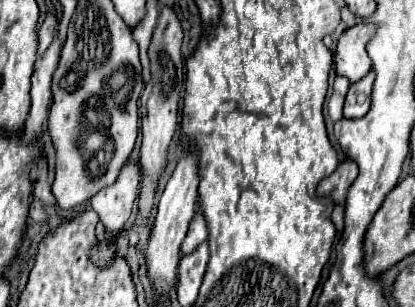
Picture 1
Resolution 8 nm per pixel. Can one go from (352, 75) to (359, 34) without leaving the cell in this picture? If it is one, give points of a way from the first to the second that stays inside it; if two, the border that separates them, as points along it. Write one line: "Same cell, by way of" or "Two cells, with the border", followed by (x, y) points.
Same cell, by way of (350, 55)

